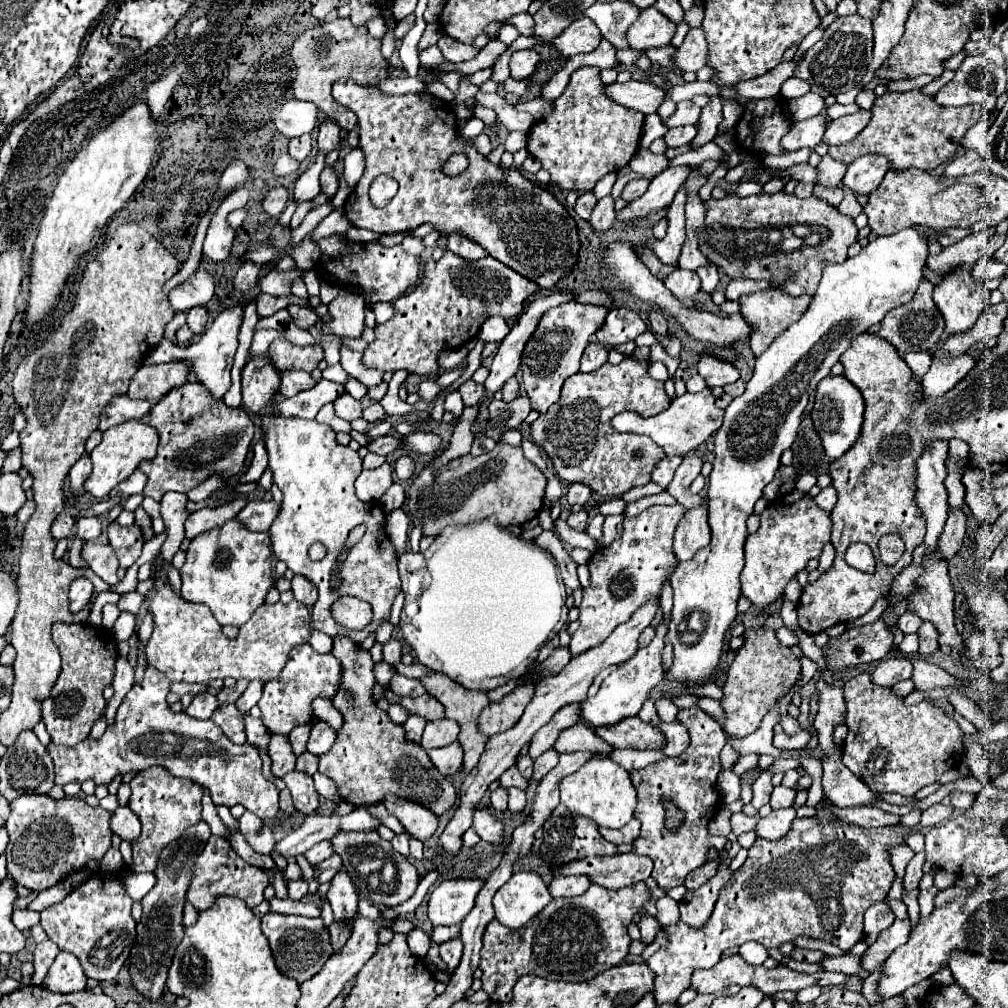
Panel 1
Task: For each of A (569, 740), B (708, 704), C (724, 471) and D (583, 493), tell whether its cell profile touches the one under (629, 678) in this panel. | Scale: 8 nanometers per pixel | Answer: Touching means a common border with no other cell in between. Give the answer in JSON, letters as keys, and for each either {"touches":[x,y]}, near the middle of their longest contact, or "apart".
{"A":{"touches":[585,724]},"B":"apart","C":{"touches":[668,627]},"D":"apart"}

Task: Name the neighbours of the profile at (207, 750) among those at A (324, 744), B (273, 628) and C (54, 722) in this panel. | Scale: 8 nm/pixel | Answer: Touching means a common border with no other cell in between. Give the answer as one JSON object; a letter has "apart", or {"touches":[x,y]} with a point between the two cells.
{"A":"apart","B":{"touches":[162,672]},"C":{"touches":[70,745]}}

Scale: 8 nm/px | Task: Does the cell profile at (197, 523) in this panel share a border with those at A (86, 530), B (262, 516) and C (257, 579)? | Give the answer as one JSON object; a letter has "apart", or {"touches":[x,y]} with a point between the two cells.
{"A":"apart","B":{"touches":[242,509]},"C":{"touches":[214,527]}}

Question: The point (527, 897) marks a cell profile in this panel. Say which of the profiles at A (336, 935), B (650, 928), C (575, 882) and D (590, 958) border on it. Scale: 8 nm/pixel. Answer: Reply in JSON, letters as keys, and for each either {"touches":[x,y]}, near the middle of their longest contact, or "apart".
{"A":"apart","B":"apart","C":{"touches":[549,892]},"D":{"touches":[525,924]}}

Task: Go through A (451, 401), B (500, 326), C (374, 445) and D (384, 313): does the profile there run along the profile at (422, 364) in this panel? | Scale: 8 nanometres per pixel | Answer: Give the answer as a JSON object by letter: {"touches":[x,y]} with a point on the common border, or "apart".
{"A":"apart","B":{"touches":[490,317]},"C":"apart","D":{"touches":[392,317]}}

